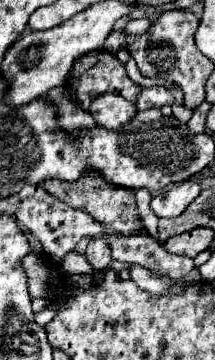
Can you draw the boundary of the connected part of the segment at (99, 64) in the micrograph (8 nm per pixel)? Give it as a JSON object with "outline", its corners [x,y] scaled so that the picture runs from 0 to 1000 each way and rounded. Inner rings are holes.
{"outline":[[[423,144],[358,167],[312,239],[340,261],[340,278],[386,306],[414,300],[442,267],[488,256],[563,261],[609,283],[628,283],[637,261],[656,256],[656,244],[600,222],[581,183],[553,178],[553,167],[507,144]]]}

